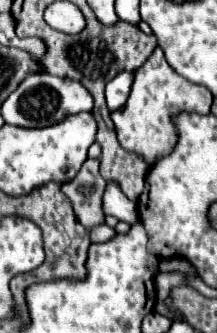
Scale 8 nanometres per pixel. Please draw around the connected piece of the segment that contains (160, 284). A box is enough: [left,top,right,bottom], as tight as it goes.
[156,271,184,301]

